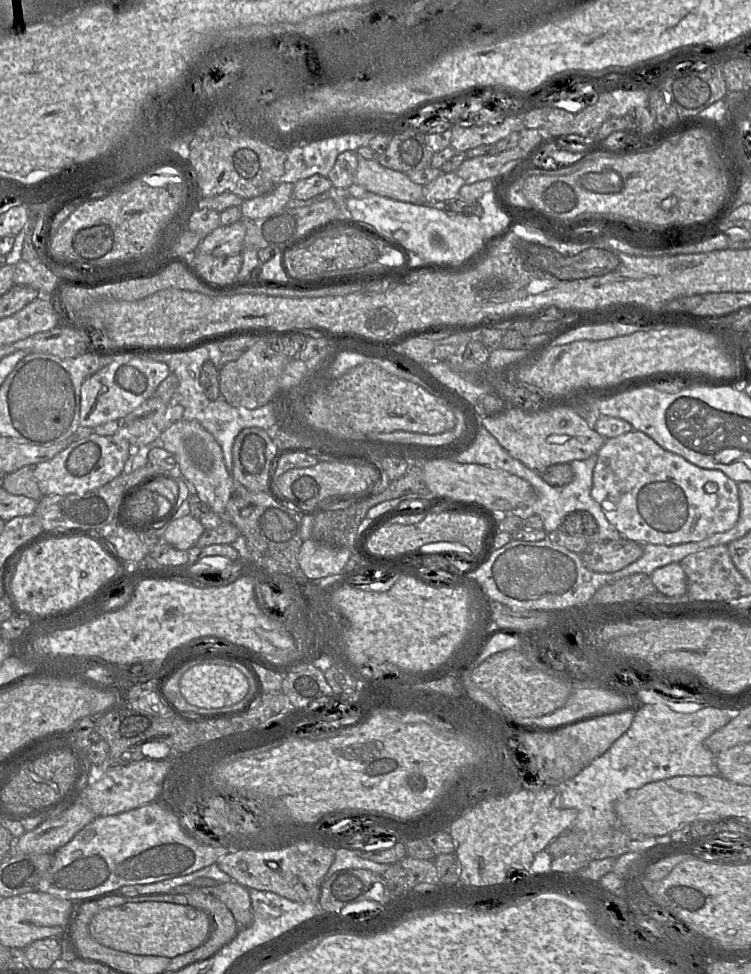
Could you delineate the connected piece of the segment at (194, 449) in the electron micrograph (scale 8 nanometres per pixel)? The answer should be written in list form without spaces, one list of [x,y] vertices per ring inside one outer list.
[[[181,420],[172,423],[160,436],[162,447],[172,453],[177,461],[177,474],[188,483],[189,495],[197,494],[210,510],[220,516],[223,521],[230,521],[227,503],[233,492],[234,478],[227,471],[223,451],[214,437],[196,421]]]

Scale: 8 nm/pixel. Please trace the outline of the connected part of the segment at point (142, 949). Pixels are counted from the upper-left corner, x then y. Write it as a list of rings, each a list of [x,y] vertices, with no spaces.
[[[160,901],[129,902],[96,913],[90,920],[89,932],[101,945],[118,951],[173,958],[206,941],[210,933],[210,918],[189,905]]]

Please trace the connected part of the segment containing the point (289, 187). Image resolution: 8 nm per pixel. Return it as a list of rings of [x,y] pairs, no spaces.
[[[283,182],[273,190],[250,199],[244,199],[240,206],[242,219],[258,219],[281,211],[292,198],[294,184]]]

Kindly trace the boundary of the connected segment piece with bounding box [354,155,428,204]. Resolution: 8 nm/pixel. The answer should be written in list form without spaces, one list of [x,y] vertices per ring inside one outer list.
[[[359,155],[354,175],[354,188],[357,191],[368,191],[398,201],[428,204],[423,202],[423,186],[414,183],[407,174],[383,167],[377,160],[367,160]]]

